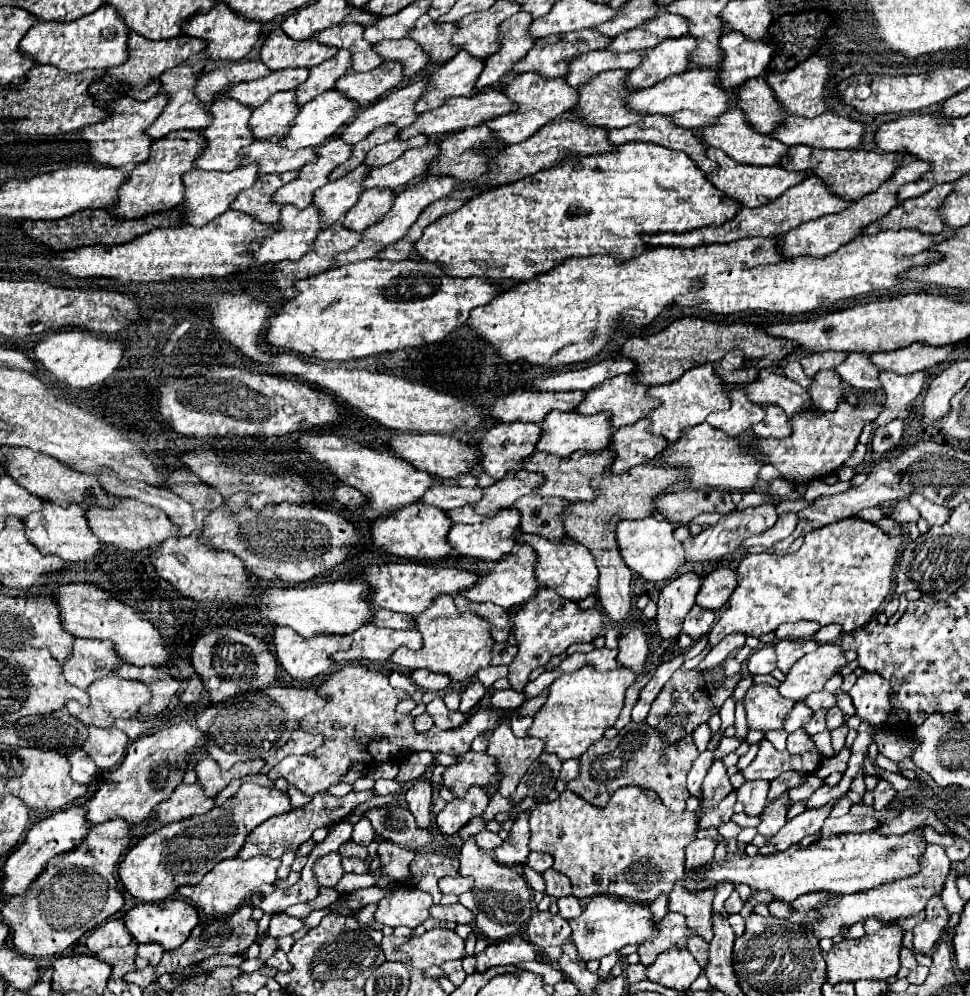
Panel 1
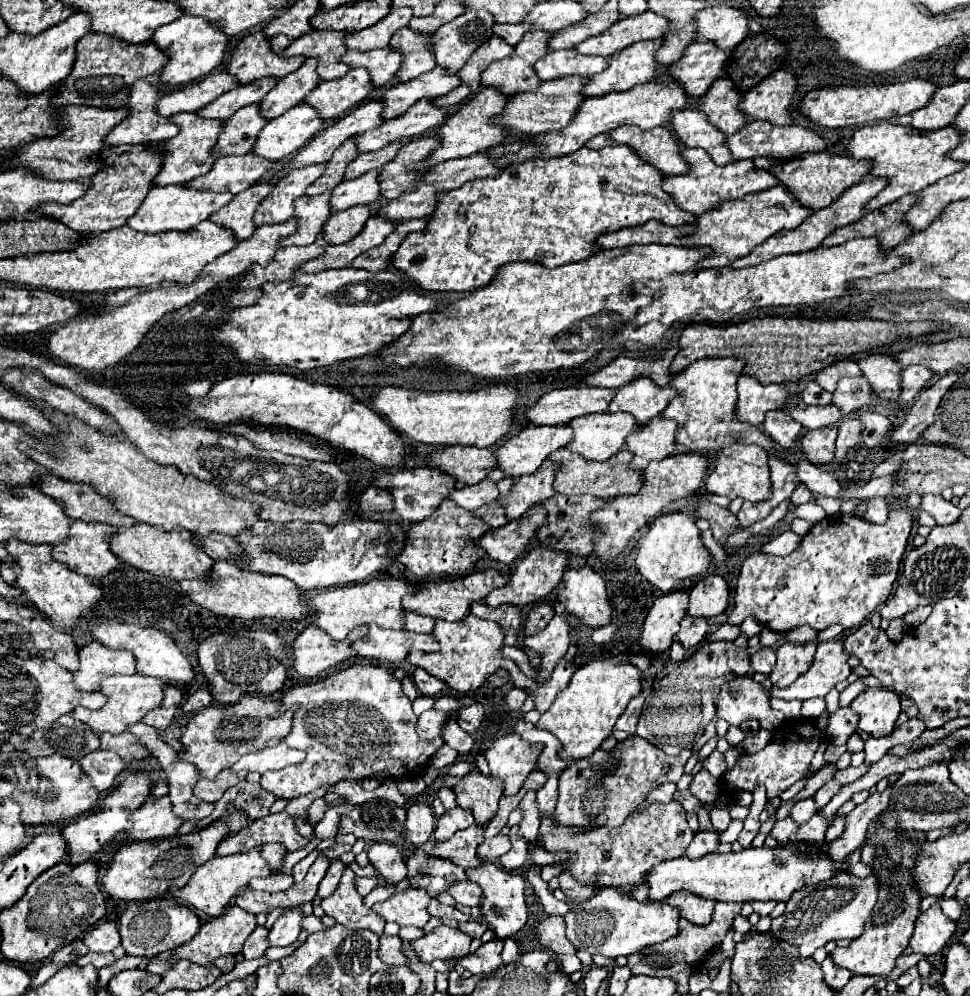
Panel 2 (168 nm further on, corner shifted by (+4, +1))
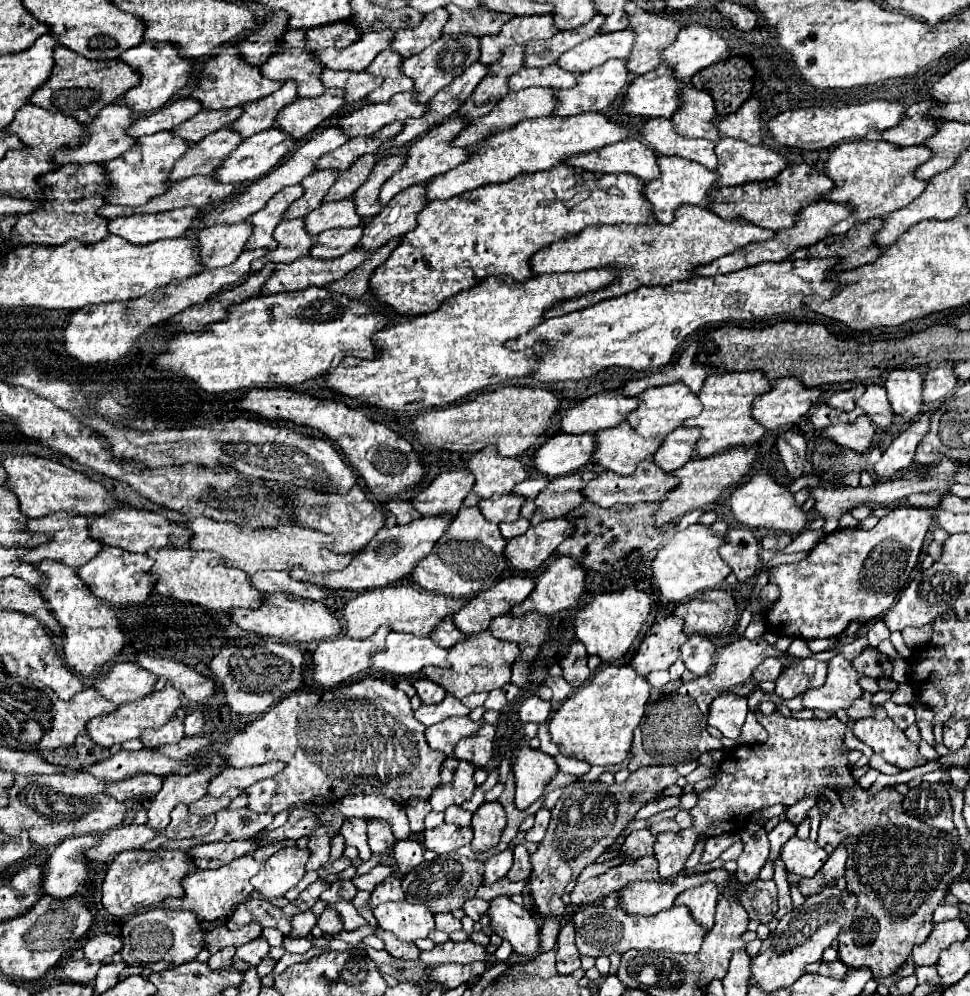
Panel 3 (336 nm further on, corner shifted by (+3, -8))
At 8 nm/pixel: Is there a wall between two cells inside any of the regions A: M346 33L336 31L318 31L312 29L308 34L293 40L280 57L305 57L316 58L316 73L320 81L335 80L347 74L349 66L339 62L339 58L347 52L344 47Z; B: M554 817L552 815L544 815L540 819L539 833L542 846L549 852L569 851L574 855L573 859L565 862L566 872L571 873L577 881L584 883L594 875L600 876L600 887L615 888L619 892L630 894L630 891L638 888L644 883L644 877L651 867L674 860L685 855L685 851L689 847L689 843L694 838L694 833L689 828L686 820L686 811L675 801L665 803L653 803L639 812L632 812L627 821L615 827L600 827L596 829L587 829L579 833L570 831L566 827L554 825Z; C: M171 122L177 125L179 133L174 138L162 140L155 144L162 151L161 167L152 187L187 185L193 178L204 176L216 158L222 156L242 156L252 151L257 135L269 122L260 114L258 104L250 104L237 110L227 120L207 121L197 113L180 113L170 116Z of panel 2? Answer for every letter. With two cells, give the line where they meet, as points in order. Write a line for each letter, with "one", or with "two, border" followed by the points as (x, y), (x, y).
A: one
B: one
C: two, border (224, 121), (211, 149), (211, 152), (216, 157)

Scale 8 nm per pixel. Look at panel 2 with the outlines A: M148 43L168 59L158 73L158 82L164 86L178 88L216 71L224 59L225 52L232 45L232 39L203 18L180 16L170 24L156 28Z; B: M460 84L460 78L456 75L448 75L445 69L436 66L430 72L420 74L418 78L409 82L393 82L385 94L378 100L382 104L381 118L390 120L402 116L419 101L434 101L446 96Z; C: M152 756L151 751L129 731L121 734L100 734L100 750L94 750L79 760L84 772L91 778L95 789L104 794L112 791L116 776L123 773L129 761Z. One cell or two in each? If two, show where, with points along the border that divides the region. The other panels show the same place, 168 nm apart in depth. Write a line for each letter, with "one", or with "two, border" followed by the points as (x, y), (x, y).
A: one
B: one
C: two, border (100, 750), (114, 750), (128, 761)

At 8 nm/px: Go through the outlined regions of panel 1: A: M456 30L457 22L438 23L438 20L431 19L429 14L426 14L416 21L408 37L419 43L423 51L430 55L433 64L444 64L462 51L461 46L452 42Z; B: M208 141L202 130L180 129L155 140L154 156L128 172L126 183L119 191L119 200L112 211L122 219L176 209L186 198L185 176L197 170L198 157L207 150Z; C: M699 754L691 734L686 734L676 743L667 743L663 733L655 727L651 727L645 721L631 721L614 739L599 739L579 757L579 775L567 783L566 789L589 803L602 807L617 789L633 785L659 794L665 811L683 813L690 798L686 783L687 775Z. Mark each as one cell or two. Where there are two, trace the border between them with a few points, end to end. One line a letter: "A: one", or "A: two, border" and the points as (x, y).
A: one
B: one
C: one

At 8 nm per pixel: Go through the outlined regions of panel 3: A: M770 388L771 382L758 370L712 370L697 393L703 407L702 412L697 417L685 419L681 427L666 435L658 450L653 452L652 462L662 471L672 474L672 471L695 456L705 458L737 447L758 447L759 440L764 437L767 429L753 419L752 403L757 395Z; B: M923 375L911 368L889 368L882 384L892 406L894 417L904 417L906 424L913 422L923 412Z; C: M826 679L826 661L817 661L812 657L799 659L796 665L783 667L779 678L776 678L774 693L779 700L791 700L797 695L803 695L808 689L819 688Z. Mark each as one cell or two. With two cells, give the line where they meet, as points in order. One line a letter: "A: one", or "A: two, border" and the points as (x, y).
A: two, border (681, 426), (696, 427), (699, 430), (699, 436), (694, 445), (695, 455)
B: one
C: one

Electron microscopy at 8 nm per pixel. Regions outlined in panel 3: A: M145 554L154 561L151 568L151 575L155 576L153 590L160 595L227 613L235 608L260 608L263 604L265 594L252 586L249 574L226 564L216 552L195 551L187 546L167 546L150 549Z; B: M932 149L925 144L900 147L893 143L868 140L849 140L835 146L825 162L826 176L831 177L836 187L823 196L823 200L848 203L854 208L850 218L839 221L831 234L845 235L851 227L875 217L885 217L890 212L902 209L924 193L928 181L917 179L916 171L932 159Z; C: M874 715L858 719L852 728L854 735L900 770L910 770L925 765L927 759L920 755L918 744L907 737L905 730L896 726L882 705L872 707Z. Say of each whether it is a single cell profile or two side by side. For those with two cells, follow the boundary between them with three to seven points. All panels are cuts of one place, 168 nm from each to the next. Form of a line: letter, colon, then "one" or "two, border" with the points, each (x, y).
A: one
B: one
C: one

